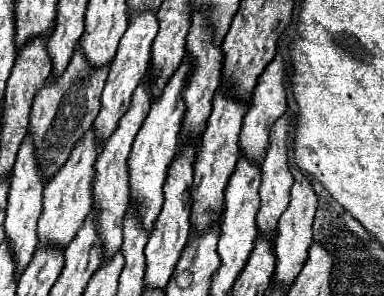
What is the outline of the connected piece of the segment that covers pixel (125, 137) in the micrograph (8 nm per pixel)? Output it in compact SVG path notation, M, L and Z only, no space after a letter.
M143 79L141 85L135 89L133 93L133 101L131 107L127 109L127 113L121 117L115 133L103 143L103 151L97 157L95 163L95 187L93 187L93 199L95 199L95 207L99 209L99 235L103 239L103 251L107 255L113 255L121 249L121 241L123 241L123 217L125 211L129 207L129 171L127 171L127 157L131 153L131 143L137 135L137 131L141 129L149 107L151 107L151 79Z

